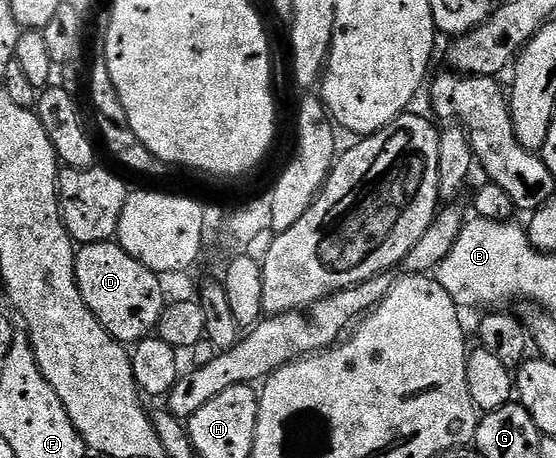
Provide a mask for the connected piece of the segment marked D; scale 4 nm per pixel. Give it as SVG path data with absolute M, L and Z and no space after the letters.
M114 240L82 246L75 255L75 274L81 299L113 339L134 343L156 332L165 308L160 274L137 263Z

